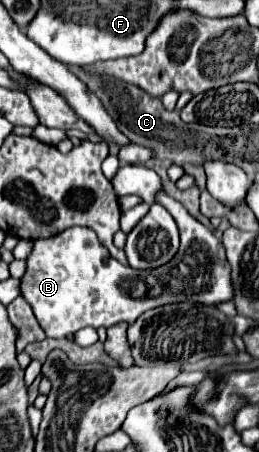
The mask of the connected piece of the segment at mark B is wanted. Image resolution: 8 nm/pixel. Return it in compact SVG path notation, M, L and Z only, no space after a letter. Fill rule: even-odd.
M159 193L157 201L169 209L169 213L173 215L181 231L181 247L177 255L167 265L157 269L137 271L137 269L131 269L129 265L121 265L99 243L97 235L85 227L71 227L55 237L33 241L33 251L27 259L27 271L21 279L21 295L33 307L33 313L47 337L55 337L55 339L67 337L69 333L75 333L83 327L97 329L97 327L111 327L121 321L133 323L141 313L167 303L189 301L189 303L203 303L203 305L219 305L233 299L233 281L229 277L229 263L225 261L225 249L221 241L213 235L213 231L209 231L203 223L191 217L187 209L167 193Z

